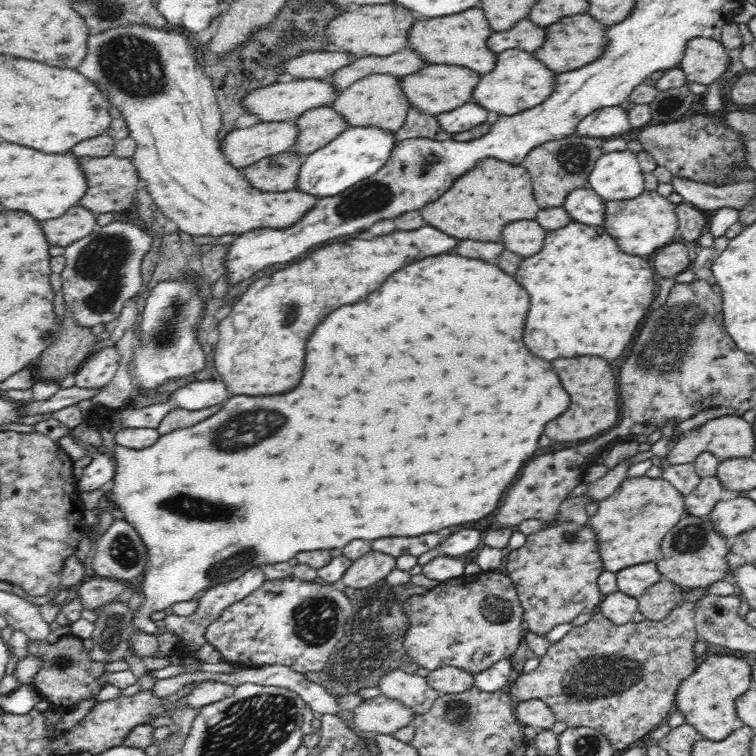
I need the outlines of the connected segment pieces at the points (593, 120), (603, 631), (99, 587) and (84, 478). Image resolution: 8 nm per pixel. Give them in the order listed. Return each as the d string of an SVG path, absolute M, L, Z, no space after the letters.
M624 106L598 109L589 115L576 127L576 136L602 139L629 137L630 125Z
M696 588L686 592L683 602L674 606L666 618L658 621L646 619L617 625L600 612L592 614L588 622L572 627L559 641L552 643L537 668L518 676L510 688L512 696L519 702L541 700L551 708L556 720L570 728L594 728L612 743L614 750L626 750L657 725L666 723L674 711L678 686L696 672L698 664L694 645L698 639L695 606L703 598L704 590Z
M100 577L99 580L92 579L88 582L81 582L74 588L73 594L82 599L83 609L95 610L115 600L127 588L124 580L107 579Z
M105 451L95 455L94 460L84 468L83 474L77 480L79 493L92 492L102 488L113 480L115 475L112 457Z

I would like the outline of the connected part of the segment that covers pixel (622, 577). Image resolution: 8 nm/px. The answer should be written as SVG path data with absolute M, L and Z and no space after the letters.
M645 562L619 570L616 573L618 592L631 598L640 598L649 586L662 581L655 562Z

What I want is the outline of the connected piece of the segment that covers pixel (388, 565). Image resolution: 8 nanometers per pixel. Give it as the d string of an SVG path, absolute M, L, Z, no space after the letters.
M368 552L362 558L358 558L342 576L344 586L356 590L362 590L375 582L385 579L394 568L395 560L390 554L380 552Z

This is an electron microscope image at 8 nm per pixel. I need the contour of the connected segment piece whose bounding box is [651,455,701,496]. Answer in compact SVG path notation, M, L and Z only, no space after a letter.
M654 456L652 463L654 466L661 468L662 479L670 482L672 486L678 489L678 492L686 496L700 484L701 478L695 471L693 464L670 464L668 463L668 456L661 458Z

